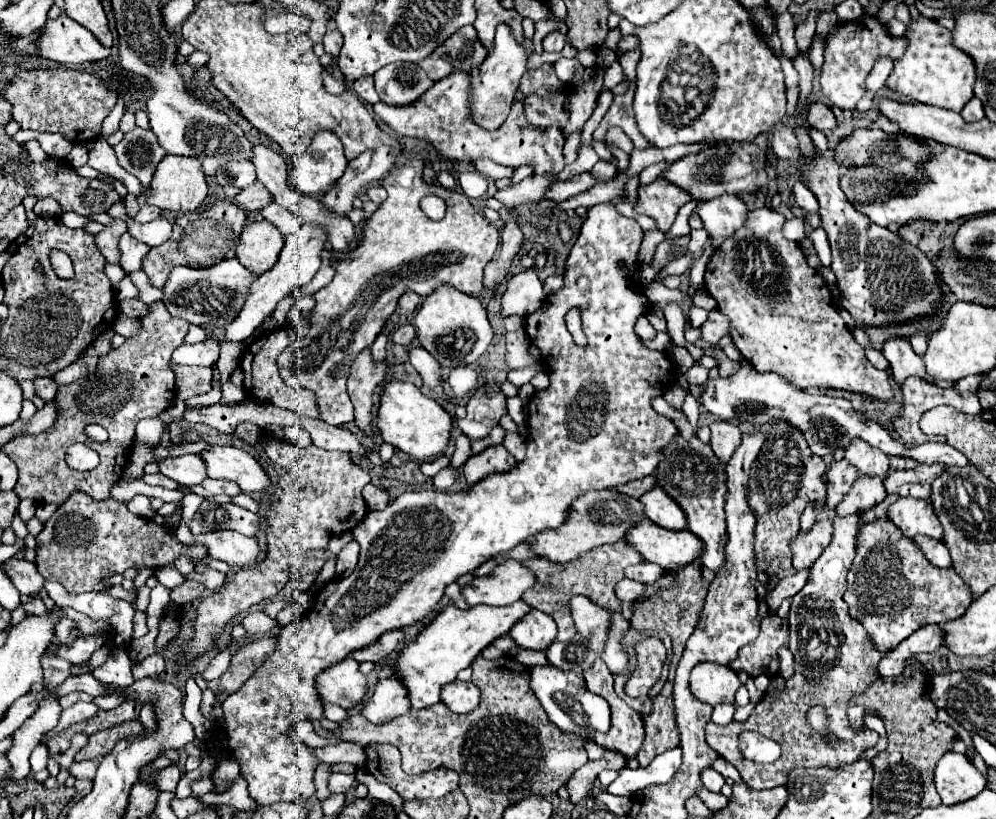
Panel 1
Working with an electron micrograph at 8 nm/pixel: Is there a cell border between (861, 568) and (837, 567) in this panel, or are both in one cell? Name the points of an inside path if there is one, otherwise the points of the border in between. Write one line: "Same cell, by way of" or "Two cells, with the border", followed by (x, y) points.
Two cells, with the border (859, 531), (857, 534), (856, 556), (847, 574), (847, 589), (843, 594), (843, 600), (847, 603), (850, 617), (862, 625), (874, 647)

